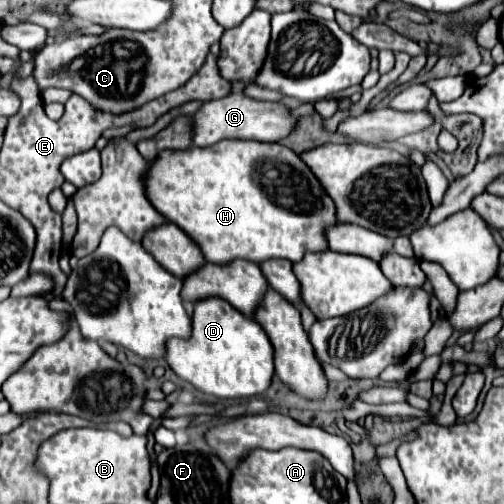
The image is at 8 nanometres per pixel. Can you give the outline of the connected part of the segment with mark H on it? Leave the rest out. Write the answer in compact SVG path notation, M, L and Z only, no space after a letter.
M227 139L205 149L163 151L149 167L147 195L153 207L157 207L167 221L179 225L213 265L229 265L235 259L253 261L257 265L267 259L289 259L297 263L305 251L329 251L327 229L339 223L333 199L325 193L313 171L299 155L279 143Z

